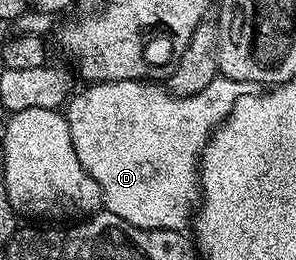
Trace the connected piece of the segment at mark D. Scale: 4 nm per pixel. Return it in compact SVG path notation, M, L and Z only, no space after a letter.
M218 77L211 81L211 85L207 85L207 89L203 89L199 93L194 95L174 95L166 90L164 86L161 86L162 88L156 87L153 83L145 82L144 78L139 78L111 81L110 83L88 84L84 88L86 91L81 91L78 95L76 92L68 100L67 108L69 107L69 111L66 110L64 112L64 117L69 123L71 145L75 145L75 157L79 157L79 165L83 165L83 169L87 169L87 173L91 173L91 177L99 185L104 210L123 217L123 221L127 221L144 231L181 231L190 226L191 212L199 199L199 156L205 150L205 145L208 143L210 135L221 126L222 119L227 118L231 113L235 101L243 93L243 87L242 84L236 83L233 79Z

